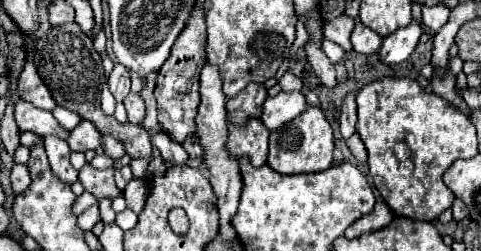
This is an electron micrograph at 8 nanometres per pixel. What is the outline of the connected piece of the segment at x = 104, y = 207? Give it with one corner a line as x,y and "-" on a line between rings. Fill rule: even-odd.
108,199
101,200
98,203
101,220
104,223
113,223
115,221
116,213
112,210
111,203
112,201

